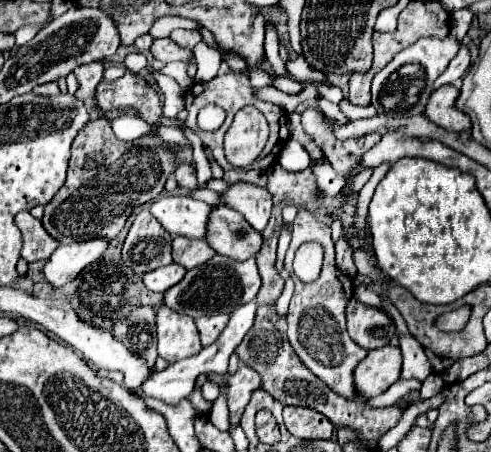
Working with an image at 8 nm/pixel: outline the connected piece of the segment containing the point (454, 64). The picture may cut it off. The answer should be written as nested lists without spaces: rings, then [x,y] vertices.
[[[461,47],[459,53],[455,55],[455,59],[445,69],[445,73],[439,75],[439,79],[435,79],[435,89],[461,79],[467,73],[467,69],[469,69],[469,49],[467,47]]]

